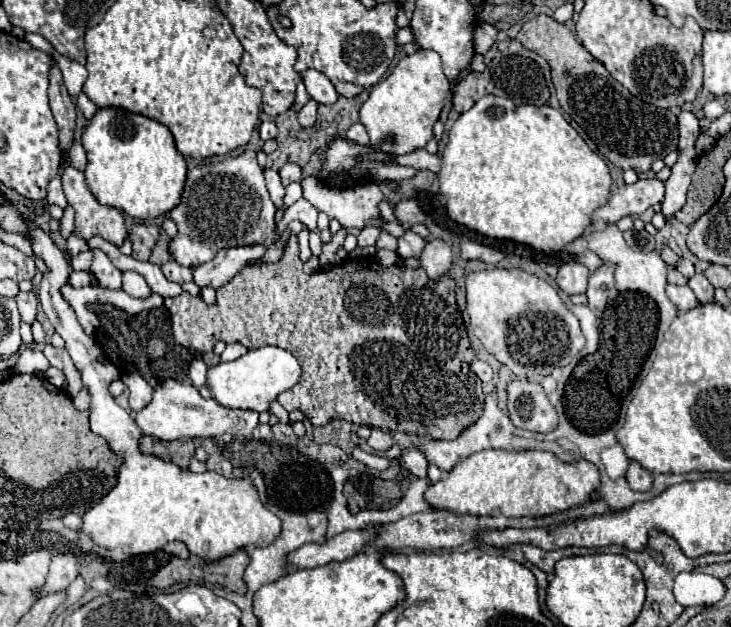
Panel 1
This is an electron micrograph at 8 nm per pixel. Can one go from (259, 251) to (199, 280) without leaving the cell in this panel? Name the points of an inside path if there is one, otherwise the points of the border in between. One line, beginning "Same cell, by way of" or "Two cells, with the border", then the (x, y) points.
Same cell, by way of (229, 265)

